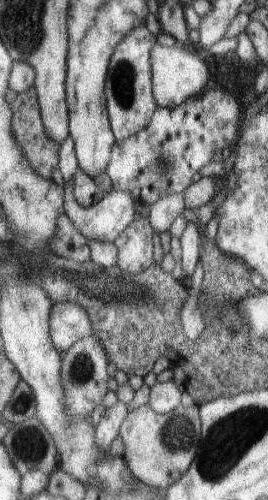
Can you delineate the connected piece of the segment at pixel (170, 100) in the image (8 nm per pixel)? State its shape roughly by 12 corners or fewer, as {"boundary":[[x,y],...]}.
{"boundary":[[182,44],[153,50],[155,95],[177,107],[207,89],[210,68]]}

